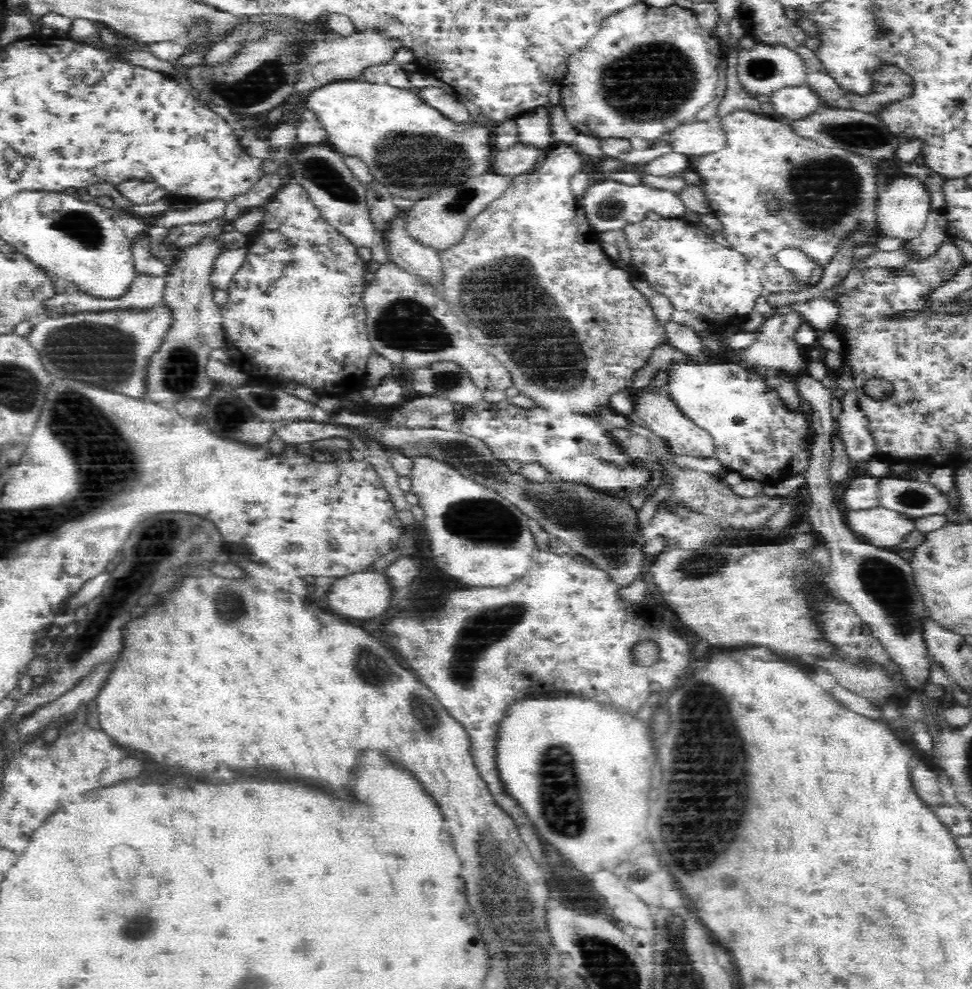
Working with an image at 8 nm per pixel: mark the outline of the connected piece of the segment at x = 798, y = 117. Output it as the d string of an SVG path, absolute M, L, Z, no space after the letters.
M807 85L780 90L770 98L776 114L800 122L821 112L823 100Z

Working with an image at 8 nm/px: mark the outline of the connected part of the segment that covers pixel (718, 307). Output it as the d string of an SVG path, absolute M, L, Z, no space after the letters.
M644 217L638 222L623 226L622 232L626 237L633 258L634 274L644 279L650 286L666 294L672 299L677 310L691 310L708 316L712 325L728 322L730 318L748 314L755 308L755 300L763 291L758 271L735 249L723 247L712 241L684 218L650 220Z

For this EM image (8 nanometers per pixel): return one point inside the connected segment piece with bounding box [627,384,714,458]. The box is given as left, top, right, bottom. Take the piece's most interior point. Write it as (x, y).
(654, 408)

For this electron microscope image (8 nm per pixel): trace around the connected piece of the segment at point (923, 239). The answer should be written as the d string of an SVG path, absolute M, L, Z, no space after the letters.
M932 210L922 232L910 239L905 247L916 250L920 254L920 258L928 258L949 237L946 212L944 210Z

